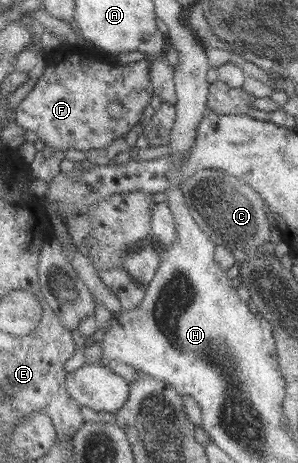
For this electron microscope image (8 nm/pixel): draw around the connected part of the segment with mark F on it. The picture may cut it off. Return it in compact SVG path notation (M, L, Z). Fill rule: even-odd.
M87 53L77 63L77 75L73 65L63 55L61 71L53 61L46 65L45 73L38 78L31 92L17 107L16 123L25 130L33 131L46 145L67 151L78 149L87 152L89 149L106 148L118 137L124 137L131 128L144 119L143 112L150 105L155 94L149 79L150 63L145 59L133 63L116 63L114 61L97 61L87 65ZM109 103L123 103L125 113L122 121L113 119L107 113Z

